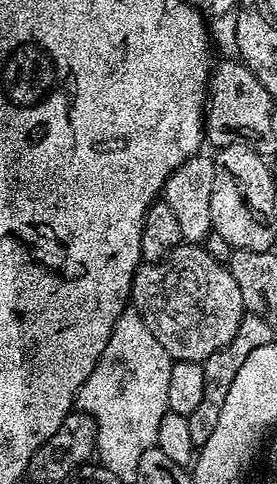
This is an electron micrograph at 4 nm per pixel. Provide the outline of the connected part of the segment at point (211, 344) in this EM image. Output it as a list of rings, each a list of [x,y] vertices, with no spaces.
[[[179,243],[163,260],[143,263],[132,276],[131,305],[143,316],[150,332],[162,348],[175,361],[204,360],[226,347],[238,332],[238,326],[246,315],[246,306],[239,292],[238,282],[230,274],[227,265],[210,257],[201,245]]]

